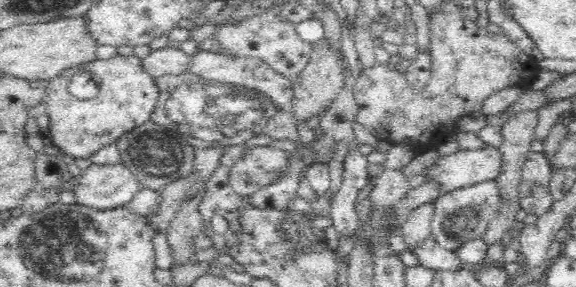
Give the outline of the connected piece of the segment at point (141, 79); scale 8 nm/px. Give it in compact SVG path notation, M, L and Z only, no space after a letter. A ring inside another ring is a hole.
M117 55L62 70L48 80L46 88L46 112L50 118L47 141L73 158L90 157L100 148L115 143L123 134L131 132L151 118L160 95L155 80L143 66L143 59L137 55ZM77 72L91 73L98 78L99 94L85 100L74 96L67 88L73 80L73 74Z

